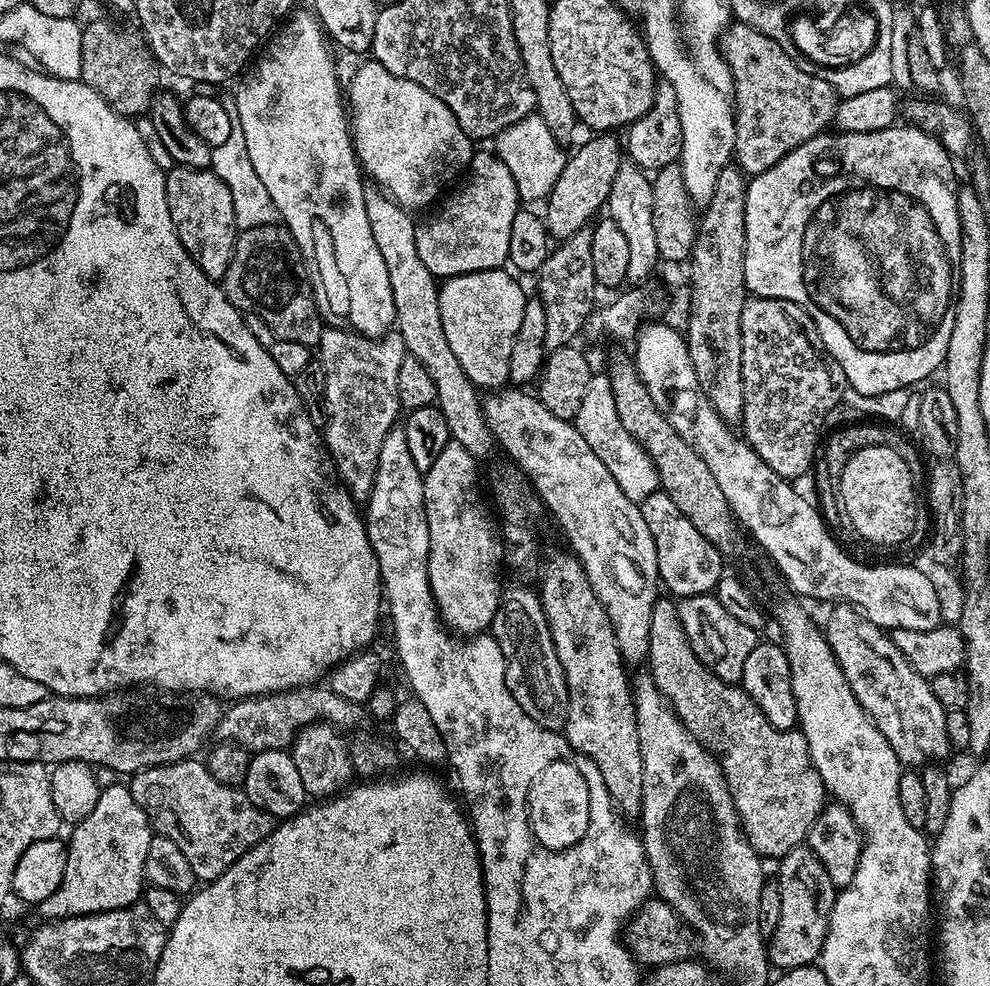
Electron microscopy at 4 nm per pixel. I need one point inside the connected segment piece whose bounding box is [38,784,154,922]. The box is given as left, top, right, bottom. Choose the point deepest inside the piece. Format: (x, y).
(104, 871)

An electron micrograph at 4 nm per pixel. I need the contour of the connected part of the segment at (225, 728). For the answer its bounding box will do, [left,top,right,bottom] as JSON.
[215,686,366,754]

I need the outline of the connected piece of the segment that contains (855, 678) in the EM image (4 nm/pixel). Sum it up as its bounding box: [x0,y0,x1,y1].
[823,602,950,766]

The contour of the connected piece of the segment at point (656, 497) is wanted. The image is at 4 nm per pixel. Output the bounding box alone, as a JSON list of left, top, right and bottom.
[639,490,725,598]

